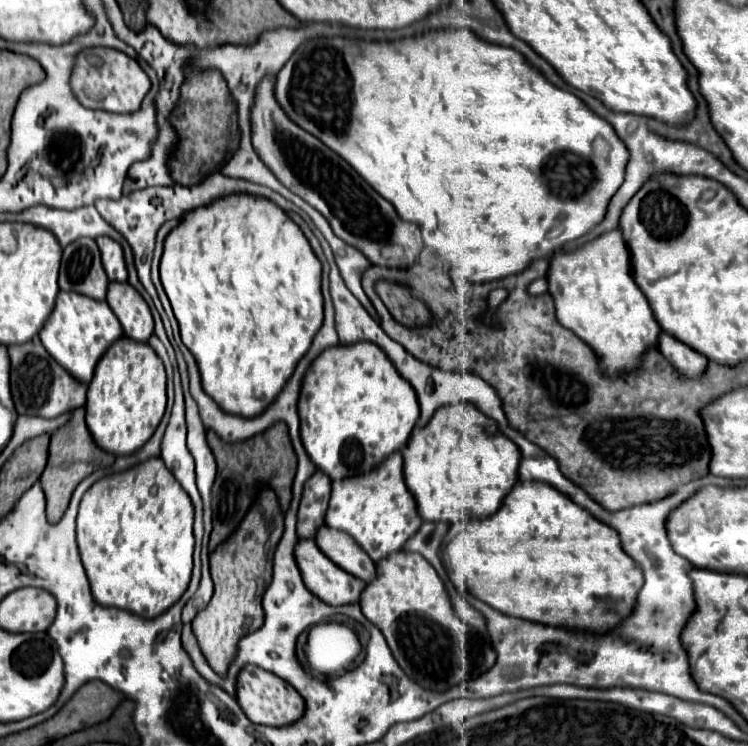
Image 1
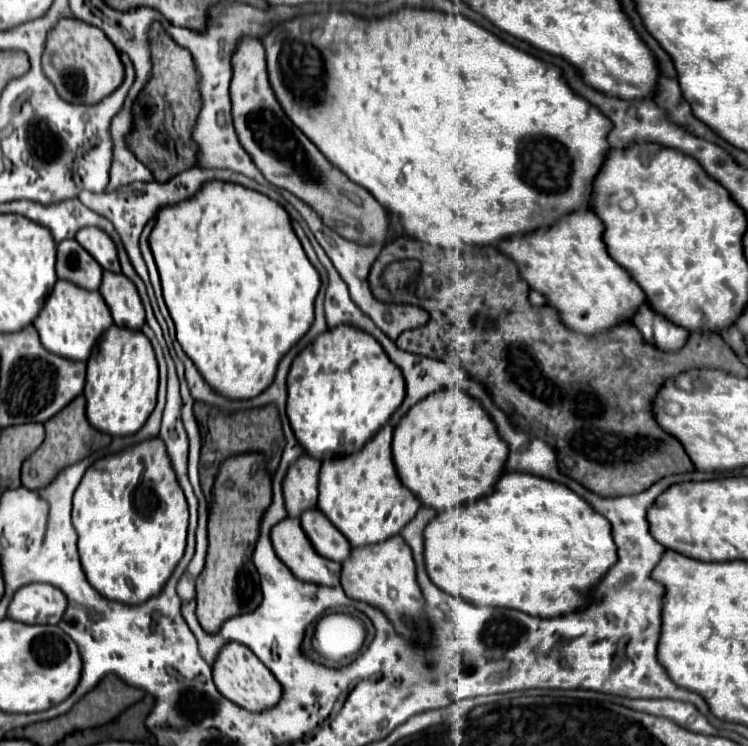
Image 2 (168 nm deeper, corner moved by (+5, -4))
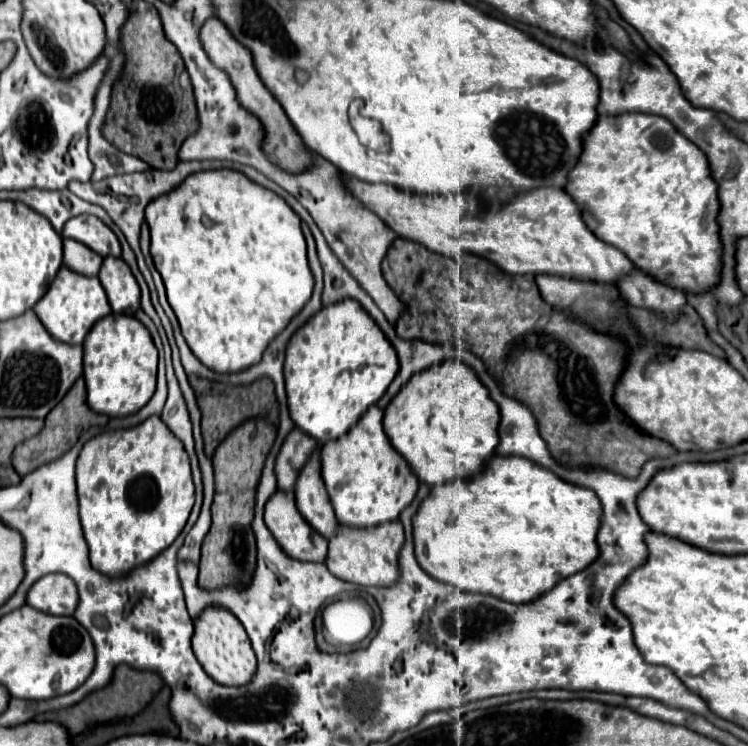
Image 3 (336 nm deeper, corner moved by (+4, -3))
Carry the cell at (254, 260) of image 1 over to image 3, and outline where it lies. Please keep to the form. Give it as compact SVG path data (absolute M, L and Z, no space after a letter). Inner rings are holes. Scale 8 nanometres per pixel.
M215 170L215 172L197 172L195 176L187 176L187 180L183 180L183 184L179 188L175 188L175 192L169 192L167 196L159 196L159 200L153 200L147 206L145 218L147 218L149 230L151 230L151 256L153 256L155 268L159 270L159 274L165 282L169 304L179 320L183 338L185 338L187 346L191 348L191 352L199 358L199 362L203 362L207 368L211 368L213 372L219 372L219 374L243 372L243 370L255 366L263 358L263 352L267 350L267 346L303 310L303 306L309 302L311 292L313 292L315 280L313 280L313 274L307 264L307 248L305 248L305 238L301 232L299 216L285 204L285 200L281 196L251 182L241 172Z

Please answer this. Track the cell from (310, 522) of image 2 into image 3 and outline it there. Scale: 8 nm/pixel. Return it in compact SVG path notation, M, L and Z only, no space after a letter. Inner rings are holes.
M319 450L311 456L311 464L303 468L299 484L295 484L295 500L301 516L325 538L331 540L337 534L339 522L335 520L325 484L319 474Z

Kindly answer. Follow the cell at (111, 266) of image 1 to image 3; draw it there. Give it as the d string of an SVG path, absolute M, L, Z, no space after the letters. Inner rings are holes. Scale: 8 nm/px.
M75 216L75 218L71 218L63 228L63 236L73 238L77 242L83 242L85 246L95 250L103 258L107 258L107 256L119 258L121 256L121 246L119 246L117 236L113 234L111 228L107 228L95 216Z

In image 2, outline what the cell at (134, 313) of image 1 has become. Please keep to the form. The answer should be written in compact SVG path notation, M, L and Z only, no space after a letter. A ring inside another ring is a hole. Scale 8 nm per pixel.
M104 271L100 293L110 307L114 323L128 329L140 329L144 325L144 307L134 283L122 273Z

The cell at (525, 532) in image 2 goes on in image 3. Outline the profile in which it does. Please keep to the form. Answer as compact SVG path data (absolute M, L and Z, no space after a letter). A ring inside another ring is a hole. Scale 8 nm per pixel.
M495 456L491 458L491 462L487 464L487 468L477 474L471 480L455 480L451 484L443 484L437 488L431 488L431 494L421 502L419 512L415 514L413 520L413 536L415 536L415 556L419 566L435 580L451 584L463 592L475 592L475 594L487 594L487 596L495 596L499 600L511 602L511 604L529 604L535 602L539 596L543 596L545 592L549 592L551 588L555 588L555 584L559 584L559 580L569 578L571 574L577 574L581 570L585 570L589 564L593 564L595 558L599 558L599 544L597 544L597 532L601 528L601 502L599 498L585 488L573 486L563 482L561 478L557 478L553 472L547 472L545 468L539 468L535 464L531 464L529 460L523 458L515 458L515 456Z

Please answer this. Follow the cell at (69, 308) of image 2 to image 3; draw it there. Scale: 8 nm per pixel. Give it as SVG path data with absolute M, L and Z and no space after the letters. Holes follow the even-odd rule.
M61 268L51 282L47 294L39 304L35 304L33 312L41 320L41 324L47 328L47 332L65 344L83 344L85 336L93 328L95 322L111 314L111 306L107 300L107 294L103 292L103 286L97 278L87 276L75 276L75 272L67 272L67 268Z

